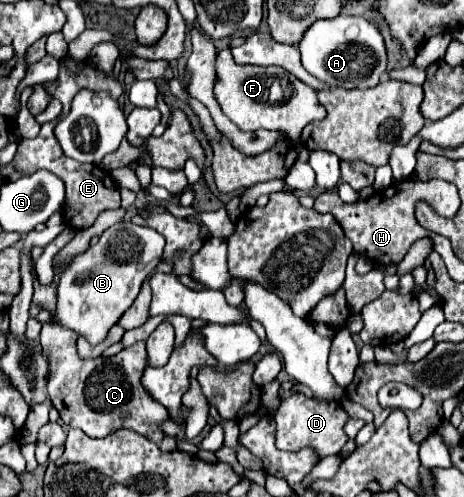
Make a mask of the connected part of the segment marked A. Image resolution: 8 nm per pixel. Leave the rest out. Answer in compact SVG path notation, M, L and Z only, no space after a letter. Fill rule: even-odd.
M337 16L333 20L317 20L299 42L303 68L317 76L321 82L353 90L373 88L381 82L387 70L387 48L385 40L375 24L361 16Z

